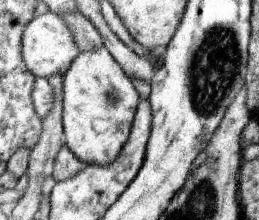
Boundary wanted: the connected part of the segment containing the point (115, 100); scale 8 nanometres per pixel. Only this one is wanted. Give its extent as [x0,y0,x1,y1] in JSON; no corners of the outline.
[61,46,141,167]

